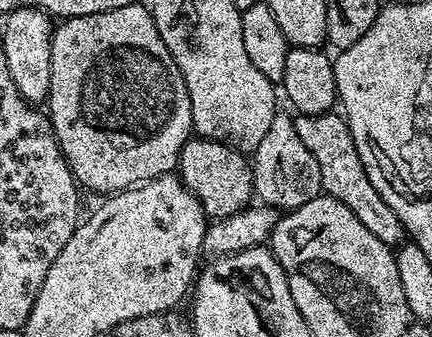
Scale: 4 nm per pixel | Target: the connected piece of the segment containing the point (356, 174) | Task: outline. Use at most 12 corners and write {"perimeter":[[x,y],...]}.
{"perimeter":[[337,111],[293,117],[322,192],[397,249],[402,219],[368,182]]}

